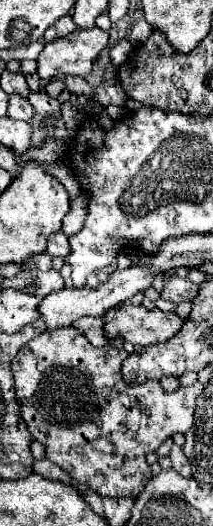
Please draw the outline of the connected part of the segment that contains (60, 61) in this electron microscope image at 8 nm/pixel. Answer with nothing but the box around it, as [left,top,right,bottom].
[36,27,108,79]

